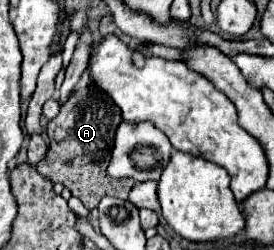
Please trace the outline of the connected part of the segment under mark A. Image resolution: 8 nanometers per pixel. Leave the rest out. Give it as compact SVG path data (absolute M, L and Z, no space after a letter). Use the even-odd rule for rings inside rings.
M83 74L77 86L73 88L73 94L69 100L61 106L61 112L49 120L47 124L47 136L49 136L49 152L47 156L37 164L37 172L55 182L63 182L65 188L71 190L73 196L77 196L87 210L95 208L101 196L111 194L115 198L127 200L129 190L133 188L133 178L109 178L105 174L105 166L109 162L109 154L113 148L115 130L121 122L121 112L101 90L95 86L89 86L89 74Z

